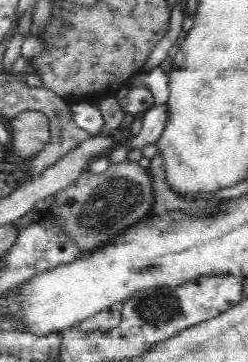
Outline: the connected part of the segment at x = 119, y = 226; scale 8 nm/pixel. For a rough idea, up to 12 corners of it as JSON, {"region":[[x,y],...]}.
{"region":[[125,159],[83,171],[48,211],[81,252],[155,204],[149,169]]}

